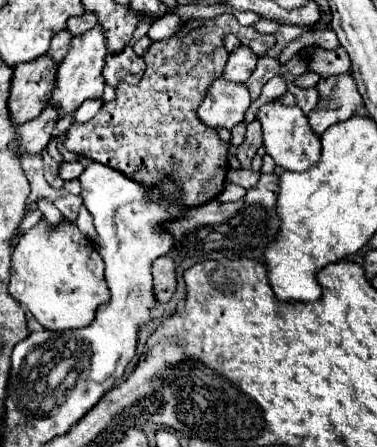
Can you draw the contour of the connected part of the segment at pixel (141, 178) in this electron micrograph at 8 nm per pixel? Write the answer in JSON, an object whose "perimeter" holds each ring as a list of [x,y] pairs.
{"perimeter":[[[217,18],[189,20],[175,36],[153,42],[143,56],[147,70],[139,84],[119,84],[115,88],[115,100],[103,104],[95,118],[85,124],[71,124],[65,148],[119,170],[147,188],[155,188],[165,176],[171,176],[173,182],[179,184],[179,200],[187,208],[217,198],[229,170],[229,144],[221,140],[215,130],[201,124],[195,112],[225,68],[229,52],[223,46],[223,38],[229,32],[233,32],[241,44],[251,48],[257,56],[275,46],[275,36],[257,34],[253,28],[235,24],[233,18],[227,22]]]}

